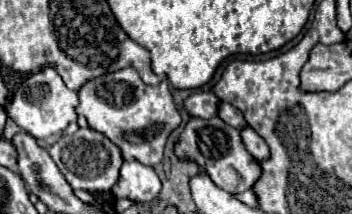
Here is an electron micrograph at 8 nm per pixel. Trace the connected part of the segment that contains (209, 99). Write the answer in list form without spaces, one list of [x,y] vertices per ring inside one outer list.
[[[194,92],[184,100],[184,110],[190,116],[200,116],[200,118],[212,118],[216,116],[216,102],[218,98],[212,92]]]

